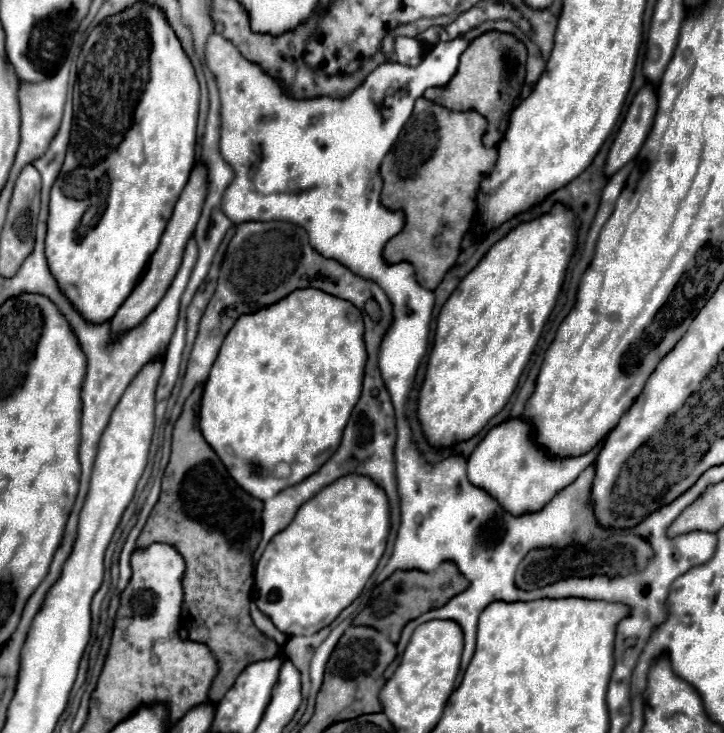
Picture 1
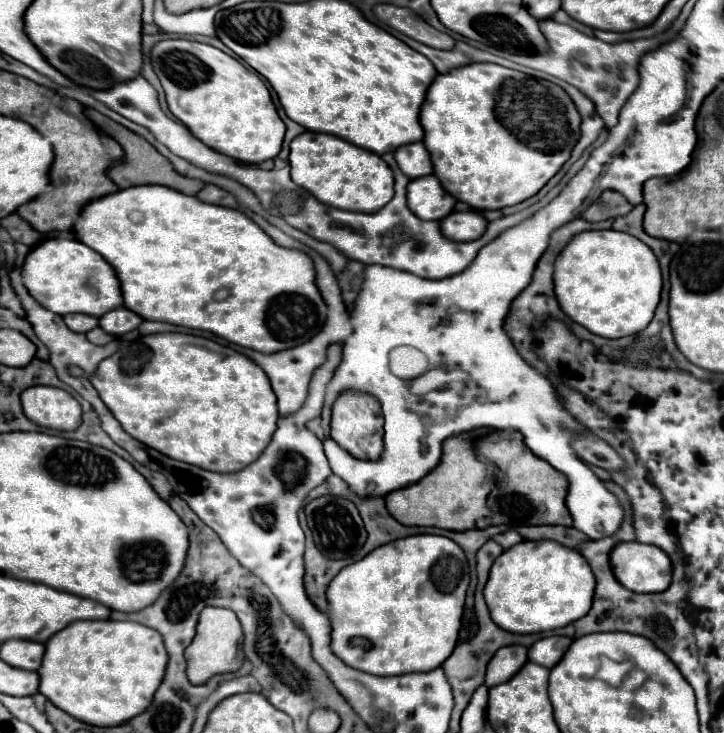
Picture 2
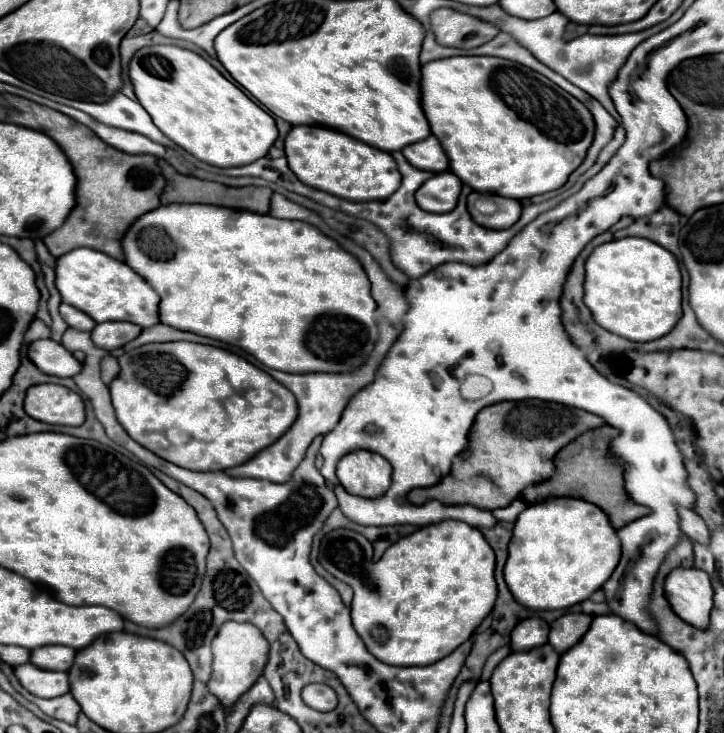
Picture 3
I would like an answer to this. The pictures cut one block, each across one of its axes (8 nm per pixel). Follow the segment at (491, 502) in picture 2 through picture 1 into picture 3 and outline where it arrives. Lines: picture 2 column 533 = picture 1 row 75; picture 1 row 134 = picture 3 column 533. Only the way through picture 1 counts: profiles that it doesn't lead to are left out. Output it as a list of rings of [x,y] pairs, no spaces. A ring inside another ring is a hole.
[[[602,426],[598,430],[590,430],[590,432],[582,434],[580,438],[576,438],[574,442],[570,442],[566,448],[562,448],[556,454],[556,468],[558,468],[556,476],[544,484],[534,484],[534,486],[526,488],[520,494],[520,498],[528,504],[538,504],[552,496],[576,496],[576,498],[582,498],[582,500],[588,500],[588,502],[600,506],[610,516],[610,522],[616,530],[620,530],[622,526],[626,526],[628,522],[632,522],[640,516],[646,516],[650,512],[650,508],[640,506],[634,500],[630,500],[630,496],[624,490],[624,472],[622,472],[624,464],[610,450],[610,442],[616,436],[618,436],[618,430],[612,426]],[[558,482],[560,482],[560,486],[558,486]],[[544,488],[546,488],[546,494],[544,494]],[[556,488],[560,488],[560,494],[554,492]]]

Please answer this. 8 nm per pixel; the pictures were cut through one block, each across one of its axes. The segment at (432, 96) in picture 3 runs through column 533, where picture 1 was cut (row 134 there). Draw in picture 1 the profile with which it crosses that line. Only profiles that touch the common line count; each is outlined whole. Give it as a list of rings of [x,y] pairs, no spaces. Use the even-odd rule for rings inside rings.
[[[136,2],[134,6],[114,14],[114,16],[108,16],[106,20],[102,20],[86,38],[86,42],[82,44],[82,54],[78,56],[76,60],[76,68],[78,68],[78,84],[76,84],[76,100],[84,100],[84,88],[120,88],[120,80],[144,80],[146,86],[144,86],[144,92],[140,94],[136,106],[134,106],[134,112],[132,112],[132,124],[130,128],[126,130],[124,134],[124,140],[120,142],[120,146],[116,150],[112,150],[100,164],[94,164],[90,168],[84,168],[84,178],[86,180],[78,180],[78,174],[70,172],[66,168],[66,160],[64,160],[64,174],[54,182],[52,190],[50,190],[50,216],[48,216],[48,236],[46,236],[46,260],[50,264],[50,272],[54,274],[54,278],[58,280],[62,292],[70,298],[70,302],[78,308],[78,312],[82,312],[88,320],[92,322],[104,322],[104,320],[110,320],[114,316],[114,312],[122,306],[122,302],[126,300],[126,296],[130,296],[130,292],[134,290],[134,286],[140,282],[144,270],[146,270],[146,264],[150,260],[150,256],[154,254],[154,250],[158,248],[158,242],[160,242],[160,236],[172,216],[172,210],[174,210],[174,204],[178,200],[178,196],[182,194],[186,182],[188,182],[188,176],[190,176],[190,170],[194,166],[194,160],[196,160],[196,122],[198,122],[198,104],[200,104],[200,84],[196,80],[196,72],[194,72],[194,66],[188,58],[188,54],[184,52],[178,36],[174,34],[174,30],[170,28],[166,16],[164,16],[164,10],[160,10],[158,6],[150,6],[148,2]]]

